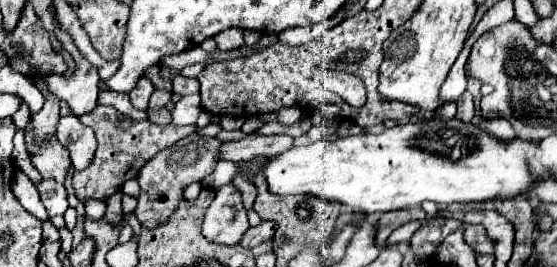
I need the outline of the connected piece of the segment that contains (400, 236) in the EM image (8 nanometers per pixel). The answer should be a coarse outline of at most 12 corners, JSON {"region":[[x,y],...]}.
{"region":[[410,222],[392,232],[386,246],[406,242],[422,226],[422,222]]}

